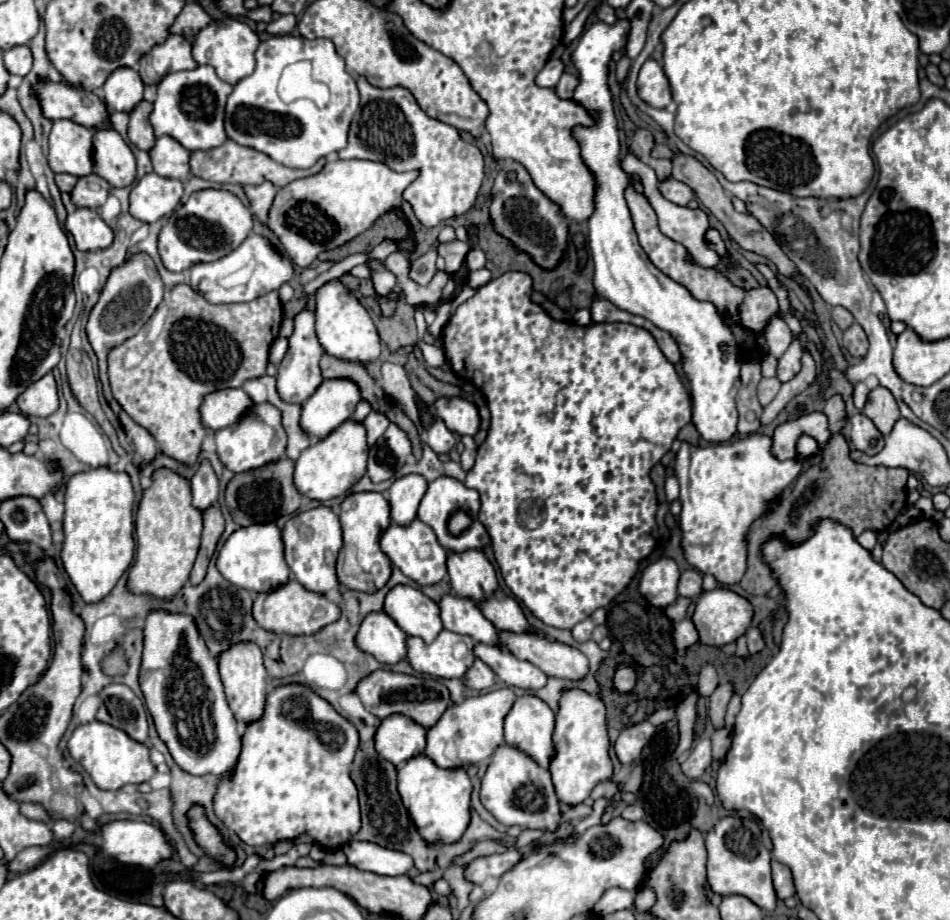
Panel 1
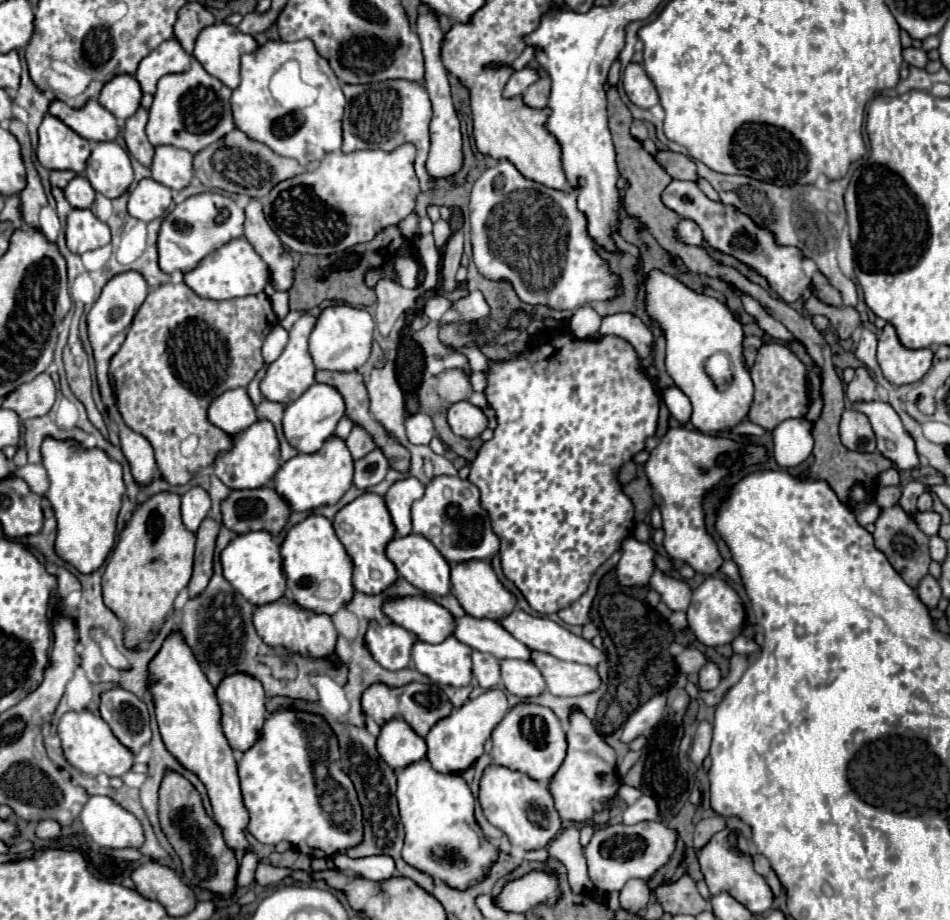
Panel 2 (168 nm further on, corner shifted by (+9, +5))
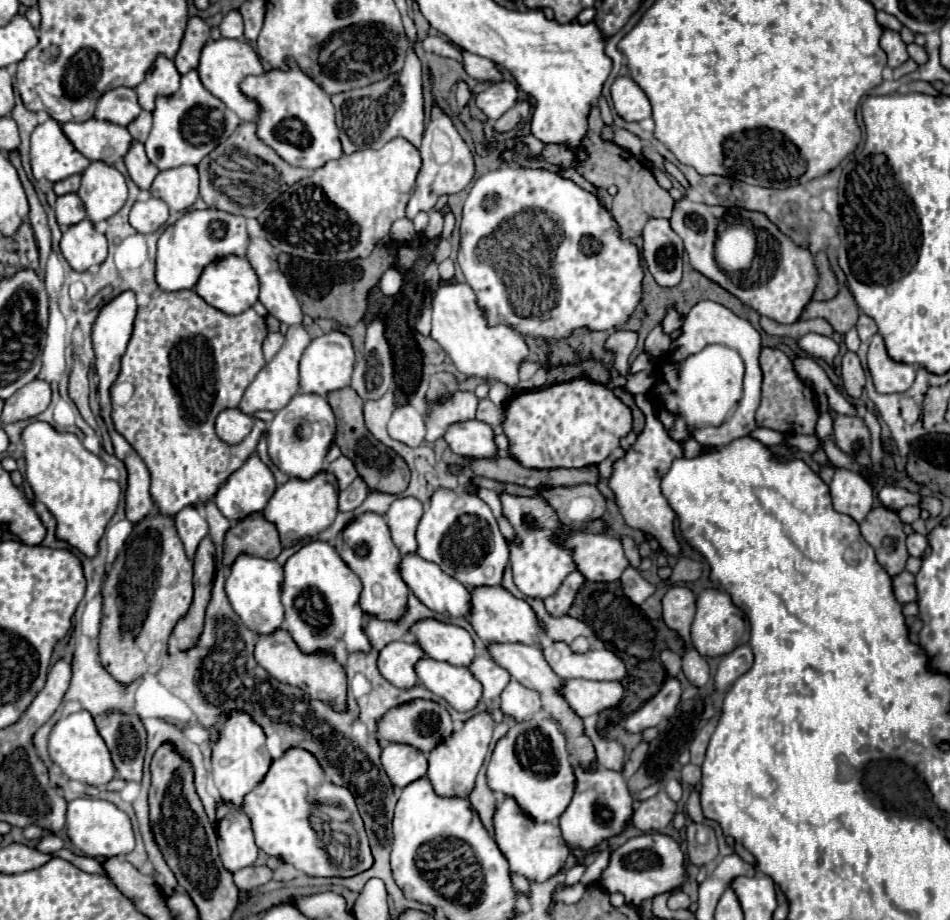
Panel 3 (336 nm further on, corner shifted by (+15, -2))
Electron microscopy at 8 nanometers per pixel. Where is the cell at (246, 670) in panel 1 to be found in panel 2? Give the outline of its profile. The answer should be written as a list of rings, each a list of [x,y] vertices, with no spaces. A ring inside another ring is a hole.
[[[233,673],[223,677],[217,687],[217,699],[221,705],[221,725],[229,745],[237,751],[247,751],[265,721],[265,691],[263,685],[249,673]]]

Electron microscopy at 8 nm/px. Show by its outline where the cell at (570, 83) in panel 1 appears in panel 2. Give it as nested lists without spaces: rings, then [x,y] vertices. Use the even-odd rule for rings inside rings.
[[[541,77],[537,83],[533,83],[523,93],[523,101],[529,107],[545,107],[547,101],[549,101],[549,93],[551,93],[551,79],[549,77]]]

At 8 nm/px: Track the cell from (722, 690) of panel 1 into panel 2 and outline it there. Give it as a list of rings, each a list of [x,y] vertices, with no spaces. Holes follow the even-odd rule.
[[[707,663],[701,671],[699,671],[699,687],[703,691],[713,691],[721,681],[721,673],[719,667],[715,663]]]

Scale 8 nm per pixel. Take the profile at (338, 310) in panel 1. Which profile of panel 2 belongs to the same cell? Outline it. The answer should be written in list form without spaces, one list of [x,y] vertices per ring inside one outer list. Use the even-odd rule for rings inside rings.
[[[329,305],[321,309],[315,329],[309,337],[309,353],[317,369],[327,371],[355,371],[367,363],[373,345],[375,321],[365,309],[355,309],[351,305]]]

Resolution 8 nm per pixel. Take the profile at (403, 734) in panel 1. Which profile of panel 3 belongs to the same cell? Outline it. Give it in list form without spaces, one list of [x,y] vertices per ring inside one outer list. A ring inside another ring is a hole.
[[[389,744],[381,754],[383,768],[391,782],[399,788],[423,778],[427,774],[427,754],[407,744]]]

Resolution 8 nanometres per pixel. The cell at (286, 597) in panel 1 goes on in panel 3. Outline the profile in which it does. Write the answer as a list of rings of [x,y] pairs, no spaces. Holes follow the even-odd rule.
[[[277,630],[273,636],[259,636],[255,660],[273,680],[301,688],[311,698],[325,702],[337,712],[347,710],[347,678],[343,666],[337,664],[337,660],[329,660],[329,656],[305,656],[297,652],[297,644],[293,644],[293,638],[285,630]]]

